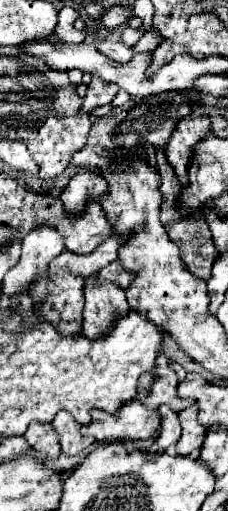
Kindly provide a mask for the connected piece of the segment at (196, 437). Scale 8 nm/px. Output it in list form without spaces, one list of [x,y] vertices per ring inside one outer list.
[[[197,405],[179,411],[179,419],[183,425],[183,435],[177,441],[177,455],[187,455],[191,459],[197,459],[207,433],[207,429],[197,419]]]

